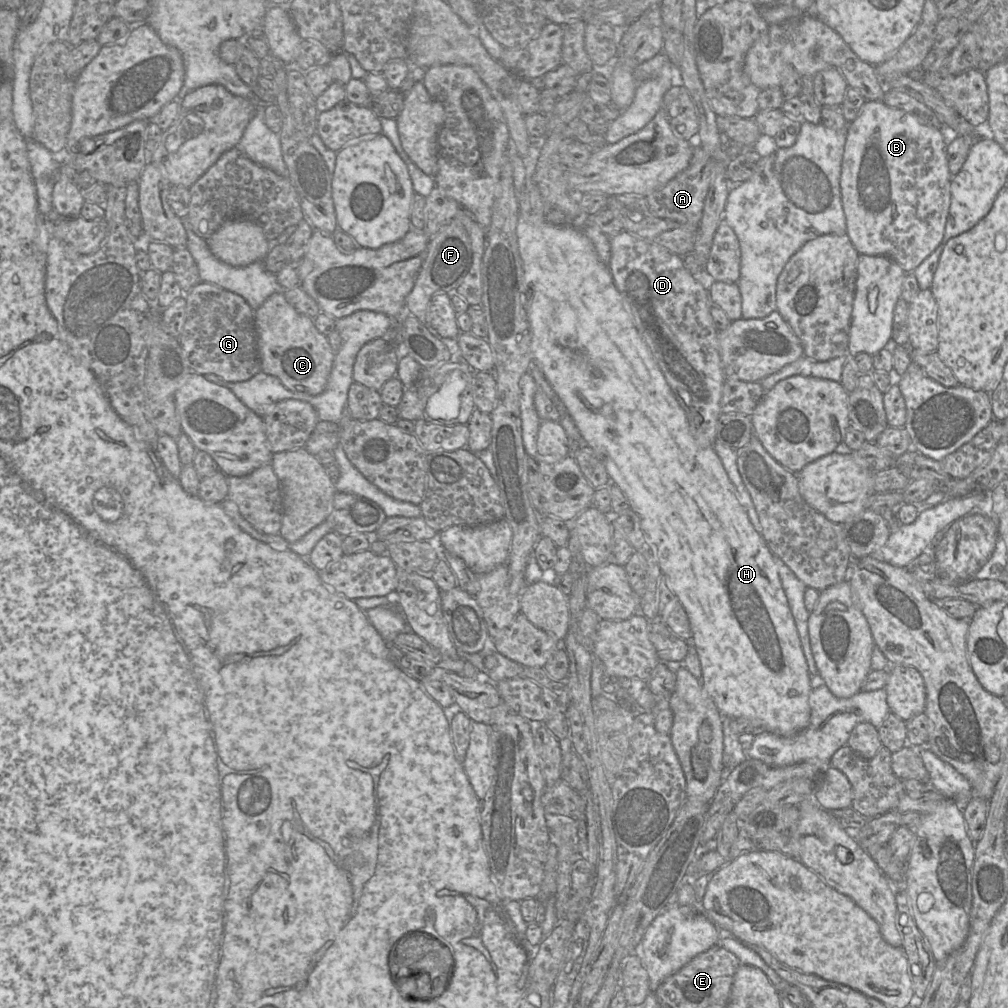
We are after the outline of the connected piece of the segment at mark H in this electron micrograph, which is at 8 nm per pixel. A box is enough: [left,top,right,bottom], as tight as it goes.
[516,216,823,736]

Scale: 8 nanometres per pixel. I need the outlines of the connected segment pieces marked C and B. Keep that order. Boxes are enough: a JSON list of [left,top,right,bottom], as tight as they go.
[[254,293,335,395],[840,101,953,273]]

